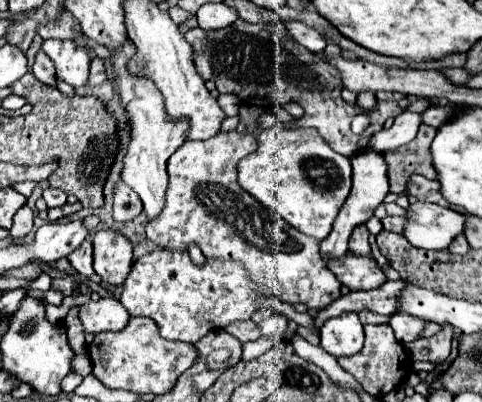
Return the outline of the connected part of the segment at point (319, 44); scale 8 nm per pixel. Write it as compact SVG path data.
M286 20L284 26L286 26L286 30L290 32L290 36L292 36L298 44L302 44L304 48L314 50L314 52L322 52L322 50L326 48L324 38L322 38L314 28L306 26L304 22L300 22L300 20Z

